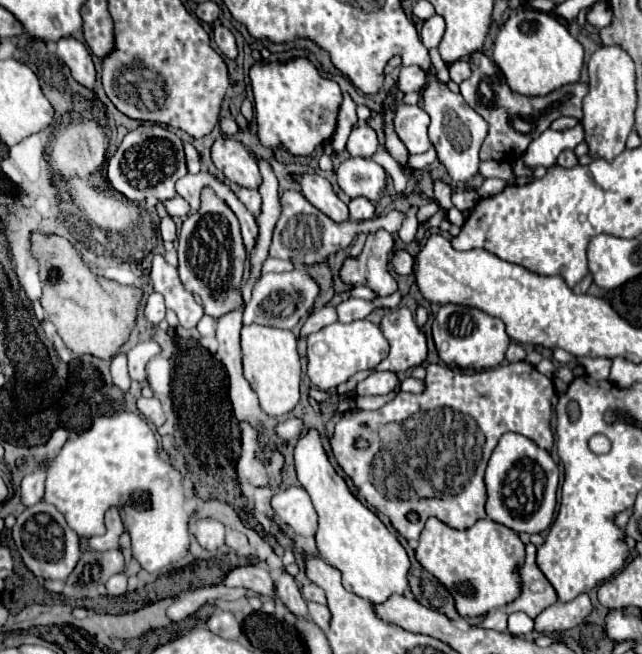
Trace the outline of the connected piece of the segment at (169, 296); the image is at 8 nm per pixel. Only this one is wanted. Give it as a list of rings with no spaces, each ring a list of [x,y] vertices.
[[[161,253],[153,255],[149,277],[151,277],[153,289],[165,297],[165,305],[177,313],[181,327],[185,329],[195,327],[203,317],[203,307],[195,303],[193,293],[189,293],[183,287],[177,275],[177,269],[171,267]]]

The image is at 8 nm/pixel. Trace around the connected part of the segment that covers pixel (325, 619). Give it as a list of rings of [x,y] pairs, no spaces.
[[[307,603],[307,607],[309,607],[309,617],[325,631],[327,627],[329,627],[329,609],[327,609],[327,605],[319,605],[319,603]]]

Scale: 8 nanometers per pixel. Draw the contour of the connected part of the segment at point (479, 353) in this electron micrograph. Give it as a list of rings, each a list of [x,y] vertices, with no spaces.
[[[443,305],[437,311],[433,321],[433,341],[439,353],[439,359],[449,367],[459,369],[487,369],[497,367],[505,361],[505,351],[509,347],[509,335],[505,333],[505,323],[487,315],[481,309],[463,307],[463,305]]]

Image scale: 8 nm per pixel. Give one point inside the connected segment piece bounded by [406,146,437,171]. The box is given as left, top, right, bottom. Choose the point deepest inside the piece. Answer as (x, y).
(417, 162)

